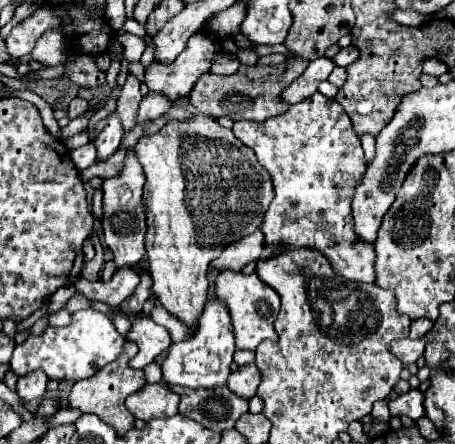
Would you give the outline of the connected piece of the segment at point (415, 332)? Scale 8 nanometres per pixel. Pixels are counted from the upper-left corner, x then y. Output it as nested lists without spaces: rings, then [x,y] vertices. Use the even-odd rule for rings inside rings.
[[[417,318],[411,322],[409,338],[423,338],[431,328],[433,328],[433,322],[429,318]]]

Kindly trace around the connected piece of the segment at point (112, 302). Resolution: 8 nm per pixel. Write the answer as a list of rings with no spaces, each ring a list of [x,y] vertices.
[[[121,268],[111,278],[111,282],[103,282],[103,280],[89,282],[85,278],[79,278],[75,282],[75,288],[77,292],[85,294],[89,300],[99,300],[99,302],[105,302],[107,306],[119,306],[125,298],[133,294],[137,284],[139,284],[137,272],[133,268]]]

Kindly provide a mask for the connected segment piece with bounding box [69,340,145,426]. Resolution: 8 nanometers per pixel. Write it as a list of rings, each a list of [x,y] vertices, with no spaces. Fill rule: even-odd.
[[[125,340],[123,352],[117,360],[113,360],[109,366],[103,366],[97,374],[93,374],[93,378],[85,378],[73,386],[71,396],[69,396],[69,406],[77,408],[81,412],[97,414],[109,426],[111,424],[125,424],[127,420],[133,422],[133,416],[125,408],[125,398],[127,398],[127,394],[133,394],[135,390],[145,386],[145,374],[141,370],[135,370],[129,366],[129,360],[135,354],[137,354],[137,344]]]

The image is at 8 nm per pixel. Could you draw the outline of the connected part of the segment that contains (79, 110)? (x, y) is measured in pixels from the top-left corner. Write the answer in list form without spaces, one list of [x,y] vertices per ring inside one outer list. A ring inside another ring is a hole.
[[[75,98],[75,100],[71,100],[71,104],[69,104],[69,118],[75,118],[75,116],[85,114],[87,108],[89,108],[87,100],[83,100],[83,98]]]

